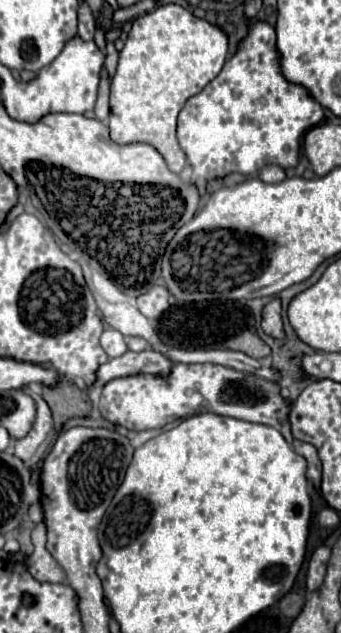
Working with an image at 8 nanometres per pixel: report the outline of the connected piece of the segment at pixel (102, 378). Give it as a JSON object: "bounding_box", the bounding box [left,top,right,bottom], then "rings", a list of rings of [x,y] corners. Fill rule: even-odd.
{"bounding_box":[94,351,172,387],"rings":[[[126,351],[122,357],[110,359],[98,369],[98,379],[94,387],[102,387],[110,379],[136,375],[136,373],[150,373],[150,375],[166,375],[172,369],[172,361],[166,359],[162,353],[156,351]]]}

